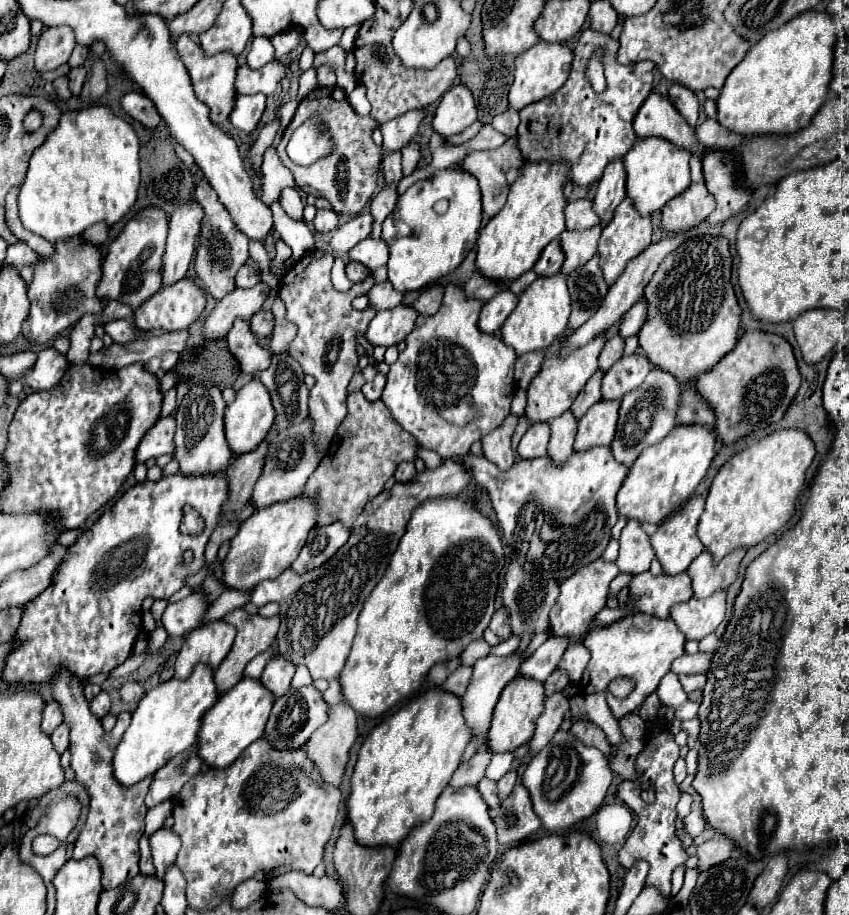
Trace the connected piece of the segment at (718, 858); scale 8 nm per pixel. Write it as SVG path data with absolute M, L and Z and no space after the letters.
M716 835L716 837L708 839L708 841L702 843L702 845L698 847L698 851L696 851L696 855L698 855L698 859L700 859L696 869L702 871L702 869L708 869L708 867L712 867L712 865L718 865L718 863L726 861L726 859L730 857L732 849L734 849L734 843L732 843L728 837L724 837L724 835Z

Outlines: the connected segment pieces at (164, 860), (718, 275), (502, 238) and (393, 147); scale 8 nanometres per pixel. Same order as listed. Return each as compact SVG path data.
M158 829L150 837L150 849L152 849L154 867L156 867L156 877L162 879L166 867L176 859L176 853L180 849L180 837L172 829Z
M702 235L684 241L670 253L644 289L648 319L638 333L640 347L654 365L676 373L682 383L696 379L736 347L742 309L730 275L732 257L728 239Z
M526 161L522 165L518 179L510 185L504 207L480 231L476 265L482 275L512 283L530 271L542 249L566 229L564 209L568 203L564 185L570 181L568 173L570 165L566 165L566 161Z
M414 109L414 111L408 111L388 123L384 123L384 127L380 127L380 131L384 135L384 143L382 143L382 151L380 151L382 161L388 155L388 151L402 151L414 139L424 117L426 117L424 109Z

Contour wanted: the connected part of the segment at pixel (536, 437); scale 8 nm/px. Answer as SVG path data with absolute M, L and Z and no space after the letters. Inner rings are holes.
M534 423L522 437L518 445L518 453L522 459L536 459L544 457L548 451L550 441L550 425L548 423Z

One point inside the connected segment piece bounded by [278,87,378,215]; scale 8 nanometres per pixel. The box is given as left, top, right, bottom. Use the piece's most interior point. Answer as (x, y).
(347, 177)

